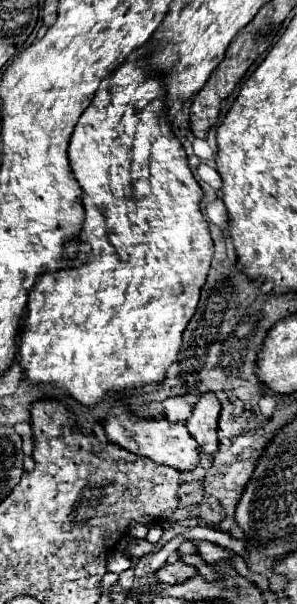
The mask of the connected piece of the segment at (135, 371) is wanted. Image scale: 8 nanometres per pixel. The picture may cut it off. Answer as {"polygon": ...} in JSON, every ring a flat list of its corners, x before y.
{"polygon":[[145,46,139,48,137,52,133,52,119,68,117,72,103,80,89,104,89,108,85,108,85,112,81,114,71,142,69,142,69,164,73,170,73,176,77,178,77,182,81,184,83,190,83,206,85,206,85,224,81,230,81,240,91,244,91,256,89,262,81,268,81,270,63,270,57,274,41,274,37,278,35,288,29,294,29,302,27,302,27,316,23,320,23,328,21,328,21,342,19,342,19,366,23,368,25,380,29,386,35,384,53,384,61,390,65,390,73,400,77,400,79,404,87,406,87,408,95,408,109,392,127,392,127,388,143,388,143,386,159,386,165,380,165,372,167,368,173,364,173,360,177,358,177,352,181,350,183,344,183,330,187,328,191,316,195,314,195,308,199,304,199,296,201,296,201,288,207,280,207,272,209,272,209,262,213,258,213,242,207,230,207,222,199,210,199,202,201,202,201,186,195,182,189,164,187,164,187,156,185,150,181,148,179,140,173,136,171,132,171,124,169,118,165,114,163,106,163,98,165,98,165,88,161,86,161,82,157,82,159,78,153,74,147,74,145,70,145,56,147,50]]}

